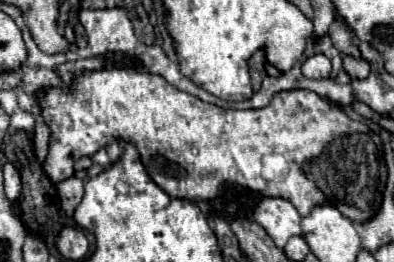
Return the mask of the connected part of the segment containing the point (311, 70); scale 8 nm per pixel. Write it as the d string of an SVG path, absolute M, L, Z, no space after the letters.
M314 54L314 56L306 58L306 62L302 64L302 74L306 78L314 78L314 80L330 78L330 70L332 70L332 64L324 54Z

